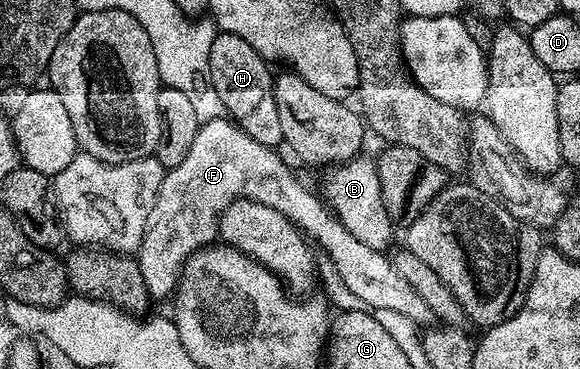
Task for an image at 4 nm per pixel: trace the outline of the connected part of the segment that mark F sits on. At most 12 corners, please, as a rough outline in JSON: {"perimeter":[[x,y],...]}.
{"perimeter":[[227,117],[165,173],[138,251],[175,295],[237,198],[282,212],[372,310],[431,327],[383,250],[350,236],[273,147]]}

